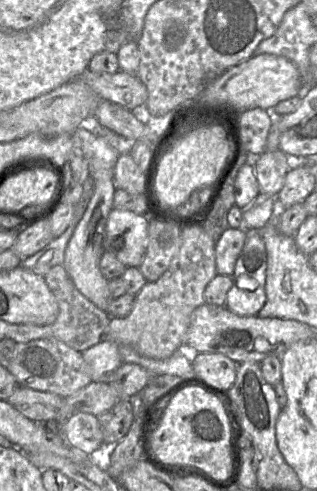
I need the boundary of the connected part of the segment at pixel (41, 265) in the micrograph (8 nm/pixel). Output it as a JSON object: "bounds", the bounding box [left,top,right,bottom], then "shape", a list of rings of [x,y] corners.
{"bounds":[21,200,84,277],"shape":[[[79,200],[78,203],[74,205],[72,221],[64,233],[54,238],[34,255],[24,259],[21,266],[44,277],[53,266],[63,265],[66,247],[84,213],[83,200]]]}

